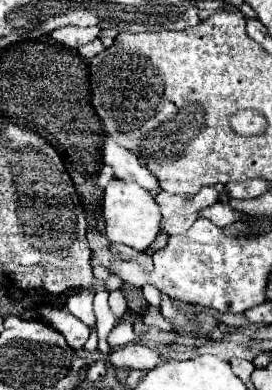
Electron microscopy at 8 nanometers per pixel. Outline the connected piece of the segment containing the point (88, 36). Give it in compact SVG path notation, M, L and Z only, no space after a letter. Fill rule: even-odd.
M69 25L69 27L55 29L55 31L51 33L51 37L53 37L55 41L59 41L59 43L63 43L63 45L75 49L75 47L81 47L81 45L85 45L85 43L97 39L99 33L101 33L99 27L73 27L73 25Z

